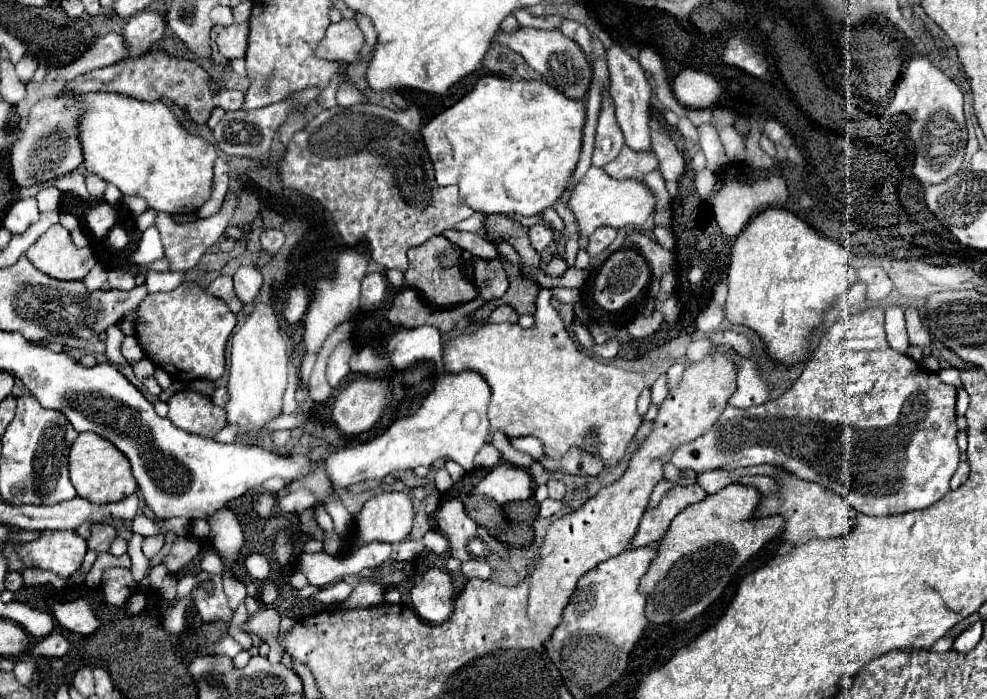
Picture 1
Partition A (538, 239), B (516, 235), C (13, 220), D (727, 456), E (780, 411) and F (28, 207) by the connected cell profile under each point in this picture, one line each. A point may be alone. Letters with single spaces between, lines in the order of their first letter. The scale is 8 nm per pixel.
A
B
C F
D E

